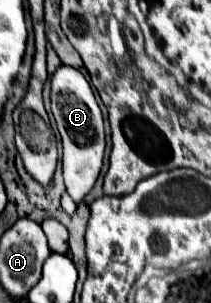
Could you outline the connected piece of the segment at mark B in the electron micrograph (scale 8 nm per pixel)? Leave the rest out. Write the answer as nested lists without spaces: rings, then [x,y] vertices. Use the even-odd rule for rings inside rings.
[[[61,65],[51,79],[51,111],[57,121],[57,129],[63,141],[63,177],[67,193],[75,203],[81,203],[85,195],[93,189],[105,153],[105,129],[103,115],[93,95],[93,89],[85,75],[75,69]]]

